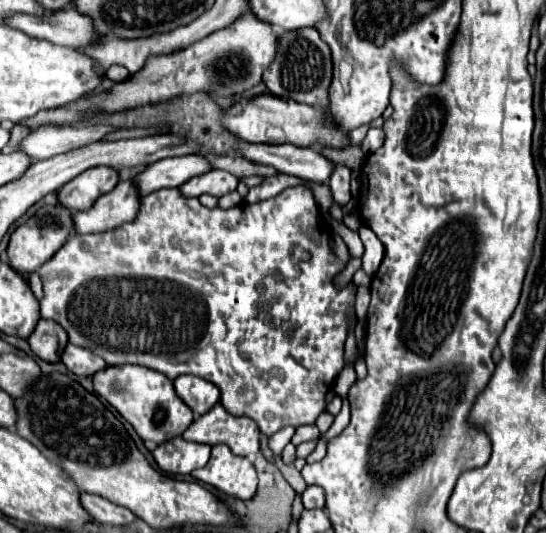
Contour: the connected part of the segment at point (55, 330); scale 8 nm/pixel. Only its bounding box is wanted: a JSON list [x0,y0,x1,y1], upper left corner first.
[27,319,67,363]

